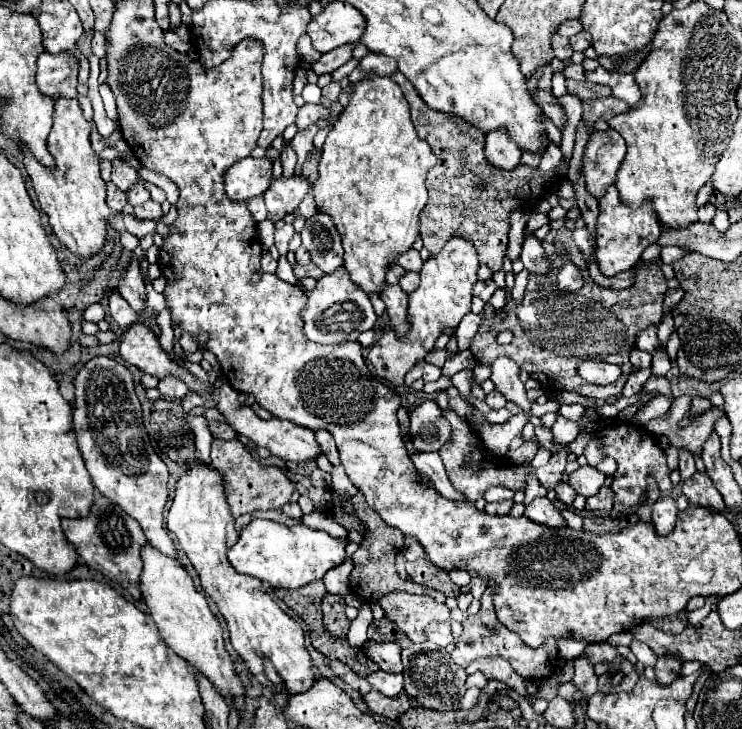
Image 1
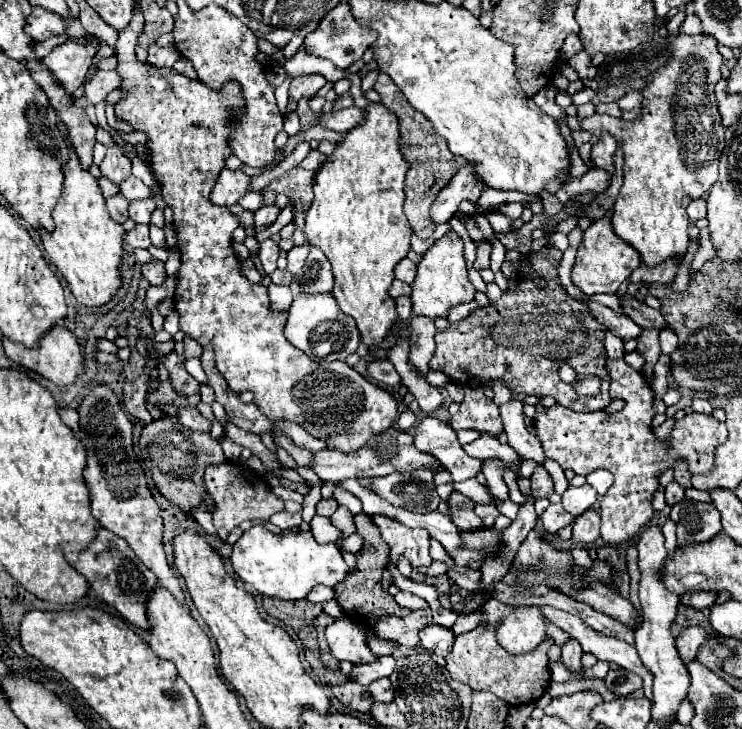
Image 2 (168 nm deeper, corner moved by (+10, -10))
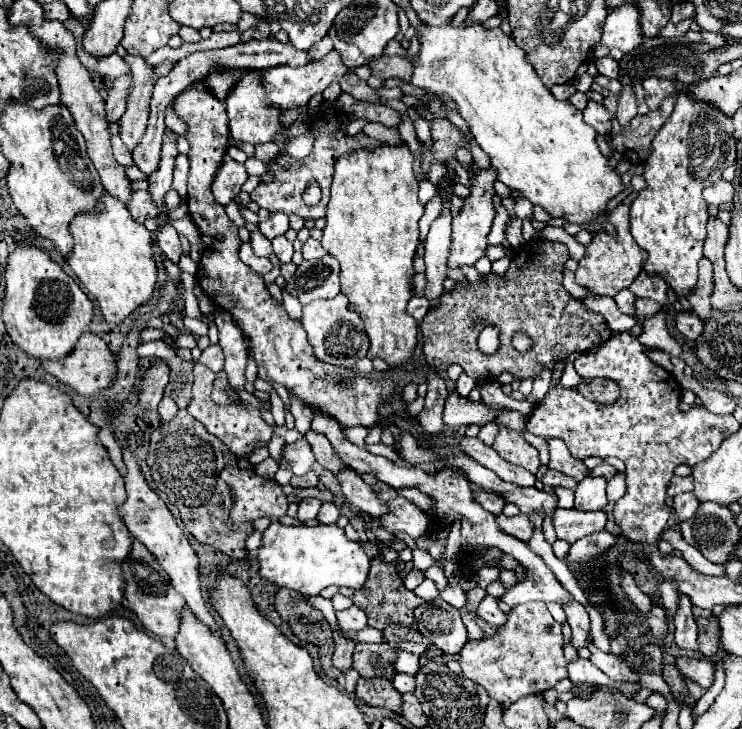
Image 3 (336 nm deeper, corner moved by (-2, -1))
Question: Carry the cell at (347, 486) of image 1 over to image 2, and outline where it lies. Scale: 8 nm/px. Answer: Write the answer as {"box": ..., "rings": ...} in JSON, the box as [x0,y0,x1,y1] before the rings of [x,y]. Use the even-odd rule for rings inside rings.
{"box":[316,498,338,518],"rings":[[[332,498],[332,500],[320,500],[320,502],[316,504],[316,514],[330,518],[330,516],[336,512],[336,508],[338,508],[338,502],[336,502],[334,498]]]}

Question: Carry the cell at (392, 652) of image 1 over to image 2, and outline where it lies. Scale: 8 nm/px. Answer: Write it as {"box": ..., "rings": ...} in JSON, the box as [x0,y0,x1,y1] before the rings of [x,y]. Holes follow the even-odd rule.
{"box":[326,618,378,664],"rings":[[[338,618],[326,628],[326,640],[332,656],[352,664],[368,664],[378,660],[366,646],[366,630],[348,618]]]}

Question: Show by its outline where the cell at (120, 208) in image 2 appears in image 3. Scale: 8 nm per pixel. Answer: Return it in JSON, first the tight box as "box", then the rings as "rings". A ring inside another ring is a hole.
{"box":[128,191,158,223],"rings":[[[132,191],[132,197],[128,201],[128,211],[134,217],[134,221],[138,221],[138,223],[144,223],[148,217],[158,215],[148,191]]]}

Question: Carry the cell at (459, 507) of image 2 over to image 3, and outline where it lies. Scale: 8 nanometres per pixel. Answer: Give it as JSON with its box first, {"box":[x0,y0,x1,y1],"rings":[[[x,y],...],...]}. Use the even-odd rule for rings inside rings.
{"box":[496,513,532,541],"rings":[[[498,513],[498,515],[496,515],[496,525],[498,525],[504,533],[508,533],[508,535],[520,539],[520,541],[528,541],[528,539],[532,537],[532,523],[530,523],[530,519],[528,519],[526,515],[506,517],[504,513]]]}

